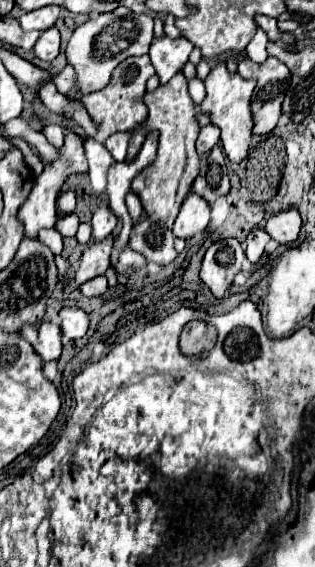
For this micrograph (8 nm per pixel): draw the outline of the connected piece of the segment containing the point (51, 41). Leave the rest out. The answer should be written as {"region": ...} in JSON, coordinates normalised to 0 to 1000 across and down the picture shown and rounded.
{"region":[[[165,46],[146,56],[133,56],[102,88],[127,106],[152,106],[152,109],[171,106],[190,95],[190,56],[184,56],[184,49]]]}

